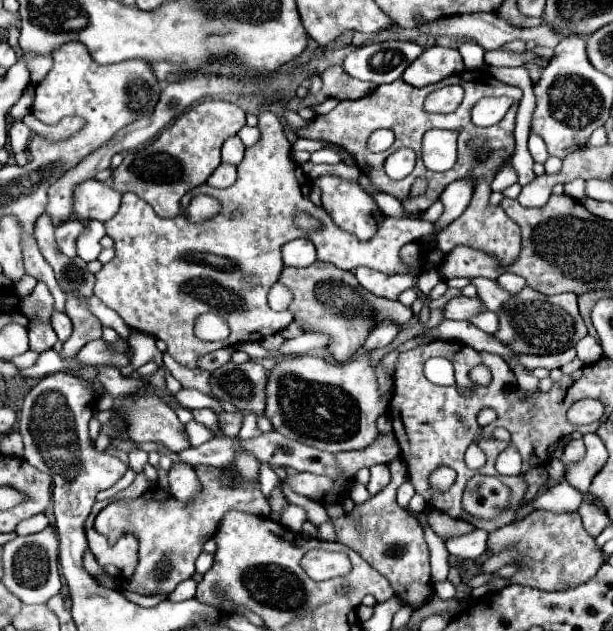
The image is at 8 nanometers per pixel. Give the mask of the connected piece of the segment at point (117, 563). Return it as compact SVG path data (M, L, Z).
M98 501L96 507L92 509L90 517L86 519L88 545L90 545L90 551L94 553L96 561L106 569L108 575L112 575L116 579L128 579L134 573L134 567L138 563L138 541L136 541L136 537L126 535L126 537L120 537L116 545L110 545L104 535L94 531L92 517L96 517L104 505L106 505L104 501Z

